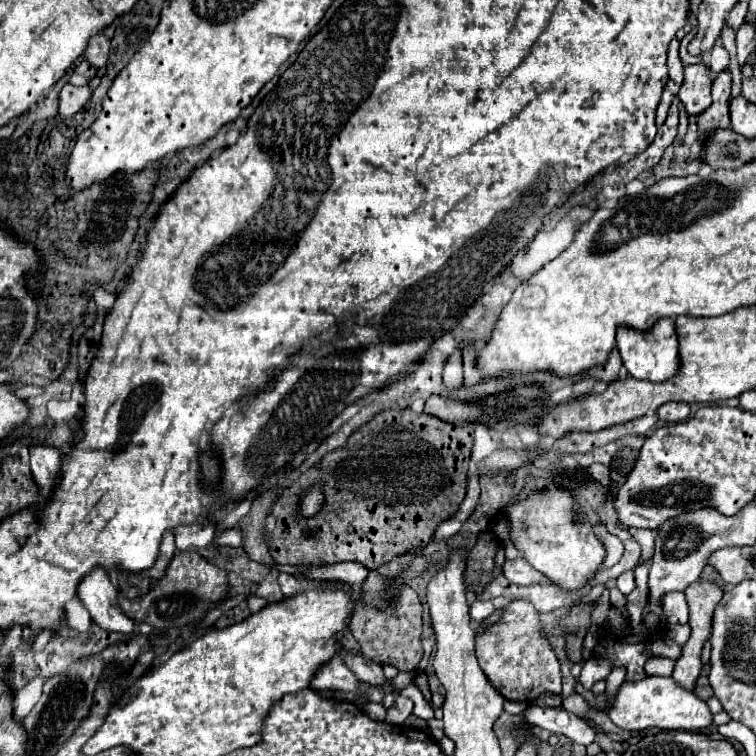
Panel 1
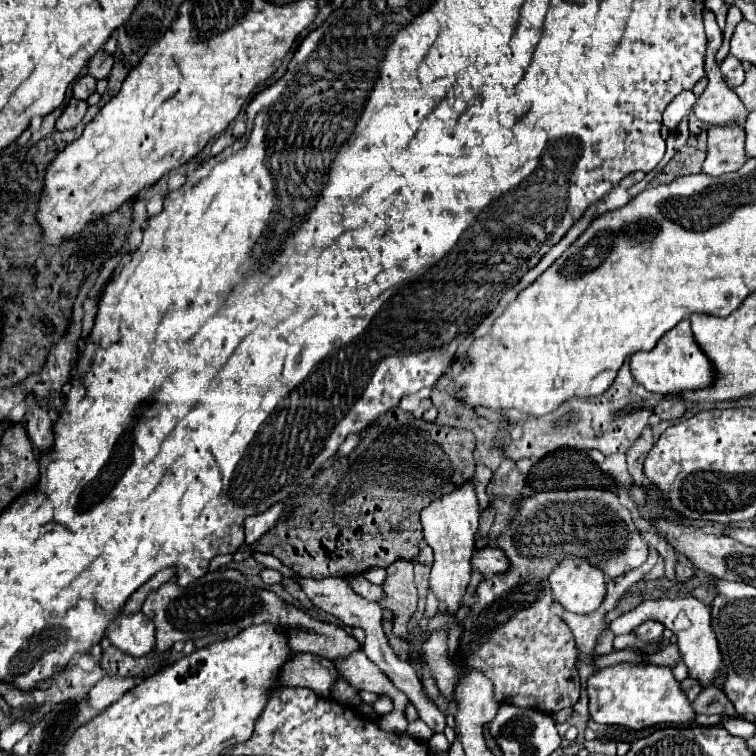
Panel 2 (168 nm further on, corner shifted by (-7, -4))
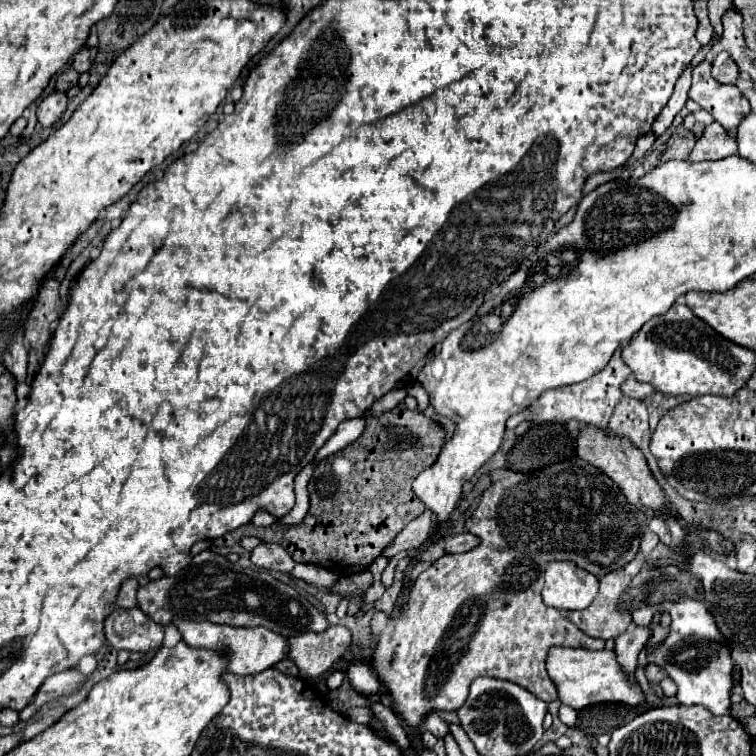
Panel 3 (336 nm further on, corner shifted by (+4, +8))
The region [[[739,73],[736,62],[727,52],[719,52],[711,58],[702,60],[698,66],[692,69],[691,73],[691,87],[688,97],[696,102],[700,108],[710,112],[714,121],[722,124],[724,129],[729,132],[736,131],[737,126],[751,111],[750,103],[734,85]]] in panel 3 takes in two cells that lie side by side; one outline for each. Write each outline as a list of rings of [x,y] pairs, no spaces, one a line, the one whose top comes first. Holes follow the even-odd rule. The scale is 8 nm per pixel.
[[[719,52],[711,56],[711,73],[720,84],[734,85],[740,71],[734,59],[727,52]]]
[[[711,58],[702,60],[692,69],[688,97],[707,110],[724,129],[736,131],[743,118],[750,113],[750,103],[736,85],[717,82],[711,73]]]

